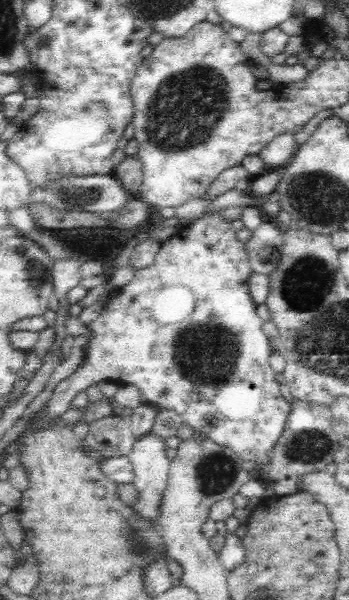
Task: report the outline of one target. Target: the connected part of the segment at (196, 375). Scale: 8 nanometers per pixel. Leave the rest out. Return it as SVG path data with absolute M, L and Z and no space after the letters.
M220 212L205 215L194 225L180 228L180 232L175 236L161 243L160 250L150 266L136 269L132 280L110 295L104 306L104 310L88 324L88 343L84 345L84 355L82 356L79 367L68 378L64 378L64 380L60 380L57 383L52 396L41 411L34 416L33 421L28 423L25 432L34 434L34 432L40 432L40 430L48 428L48 424L54 423L69 409L71 400L77 394L86 391L93 384L102 381L120 380L120 382L126 382L126 384L136 386L144 402L178 412L183 424L191 426L197 435L205 436L220 446L231 448L242 460L245 460L247 467L254 476L257 479L263 480L266 468L270 464L271 450L276 444L277 438L281 435L282 430L284 430L289 415L290 403L280 393L280 389L278 388L280 384L276 381L277 372L269 363L269 356L272 350L270 343L268 343L269 340L263 332L264 322L258 316L256 310L257 304L253 301L249 293L247 280L250 274L252 274L252 268L249 264L245 244L236 239L236 231L230 227L230 223L224 221L224 219L220 219Z

